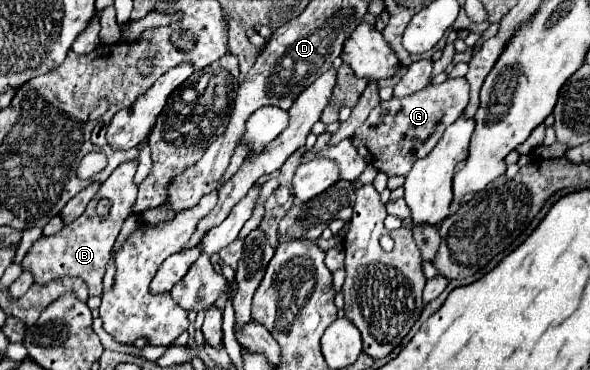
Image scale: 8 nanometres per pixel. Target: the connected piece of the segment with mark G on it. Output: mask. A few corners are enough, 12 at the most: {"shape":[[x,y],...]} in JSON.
{"shape":[[465,78],[381,102],[351,142],[407,174],[469,102]]}

